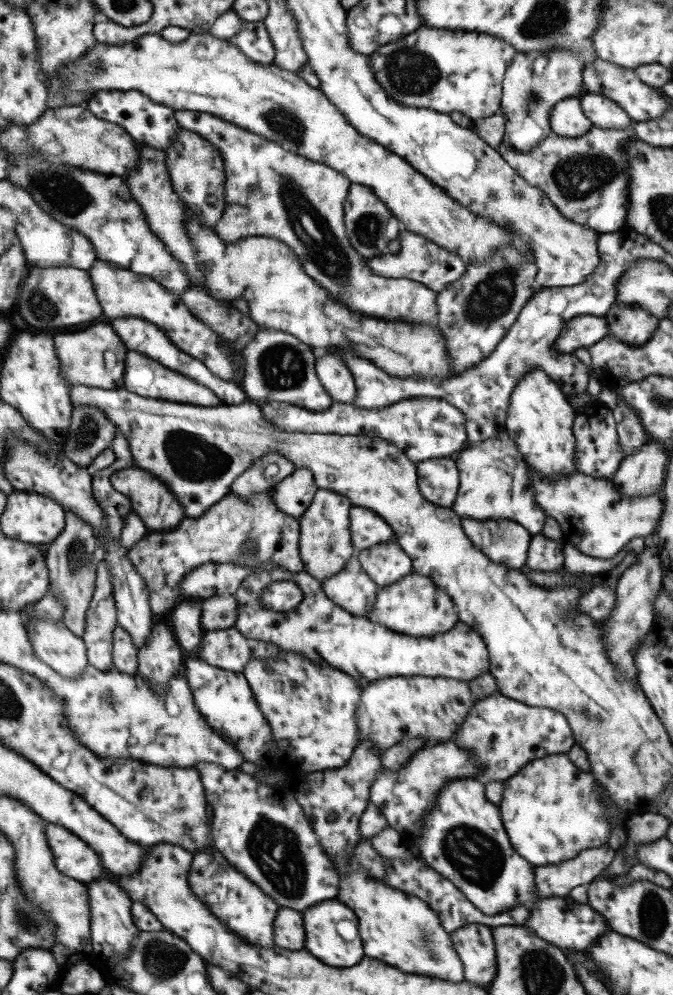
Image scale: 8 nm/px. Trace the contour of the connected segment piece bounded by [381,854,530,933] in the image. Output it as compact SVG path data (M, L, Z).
M415 854L408 859L383 858L383 868L385 868L385 882L391 889L397 889L408 895L415 895L419 900L423 900L438 918L443 930L448 933L456 928L469 923L481 923L490 928L497 926L519 926L528 921L530 910L525 906L517 906L511 910L504 910L503 913L497 913L494 916L485 916L471 905L471 902L463 896L463 893L449 880L445 879L439 873L433 871L427 863L418 858Z

